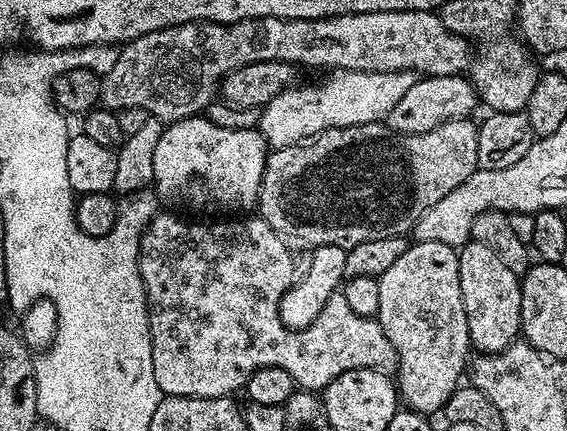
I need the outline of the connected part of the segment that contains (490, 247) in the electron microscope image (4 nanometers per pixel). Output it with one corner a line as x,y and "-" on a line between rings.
505,212
479,214
473,222
471,241
458,249
461,294
469,322
471,347
476,353
500,352
516,343
521,329
520,278
533,263
529,245
517,239

